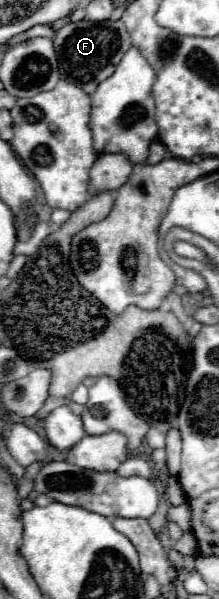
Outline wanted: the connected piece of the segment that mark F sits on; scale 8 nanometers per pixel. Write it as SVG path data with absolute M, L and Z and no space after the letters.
M122 21L68 23L62 29L58 29L54 45L60 61L60 77L64 81L80 85L80 89L84 89L86 93L94 93L96 85L116 71L116 65L120 63L124 53L132 47L128 31L124 29Z

